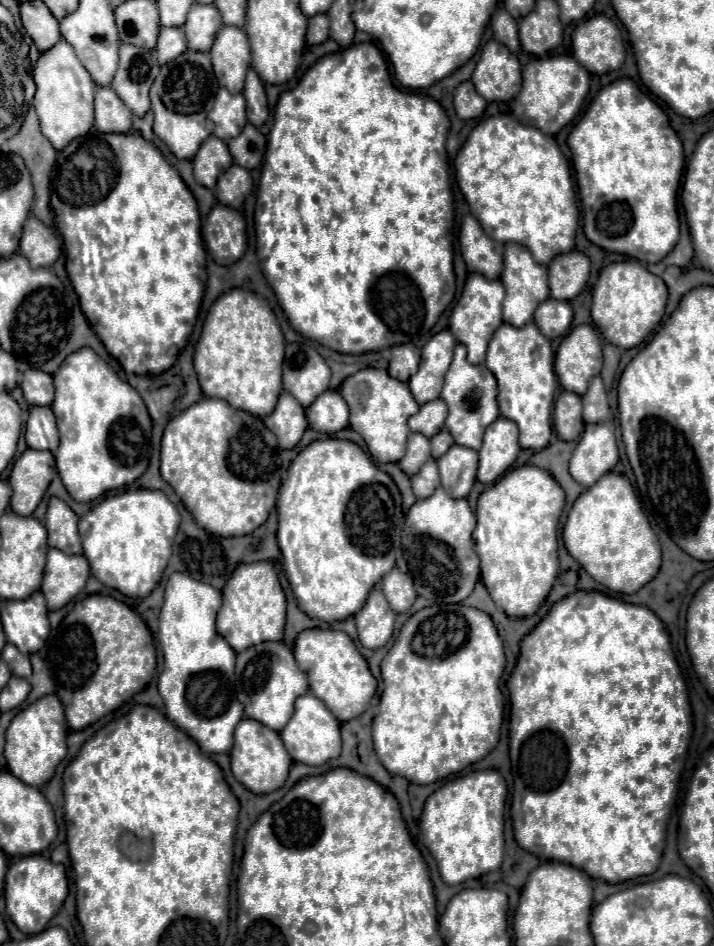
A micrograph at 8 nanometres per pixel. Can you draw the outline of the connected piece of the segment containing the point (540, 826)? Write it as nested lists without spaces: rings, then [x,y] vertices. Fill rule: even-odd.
[[[576,591],[554,603],[550,613],[536,625],[536,629],[524,637],[518,665],[506,685],[510,691],[510,761],[514,775],[512,793],[516,793],[516,797],[512,797],[510,813],[516,843],[542,859],[576,865],[592,879],[602,879],[606,883],[622,883],[642,875],[652,875],[658,869],[662,857],[666,825],[677,794],[678,780],[685,762],[684,753],[692,737],[692,707],[688,701],[686,685],[676,665],[668,631],[658,615],[654,615],[644,605],[624,603],[598,591]]]

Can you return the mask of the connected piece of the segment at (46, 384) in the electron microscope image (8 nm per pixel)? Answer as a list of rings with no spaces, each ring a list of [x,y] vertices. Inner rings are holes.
[[[28,369],[22,375],[20,387],[30,405],[50,405],[52,403],[52,397],[54,397],[52,375],[40,369]]]

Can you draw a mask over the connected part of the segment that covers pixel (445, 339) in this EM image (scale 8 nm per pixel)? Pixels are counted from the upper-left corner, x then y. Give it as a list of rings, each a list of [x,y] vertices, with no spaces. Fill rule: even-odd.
[[[440,331],[422,347],[420,369],[408,381],[408,387],[414,399],[418,401],[418,405],[424,405],[440,397],[444,373],[452,363],[454,345],[456,339],[450,335],[450,331]]]

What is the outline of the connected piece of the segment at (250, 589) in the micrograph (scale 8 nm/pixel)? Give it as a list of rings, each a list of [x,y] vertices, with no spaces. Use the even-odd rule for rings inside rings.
[[[268,561],[238,565],[226,587],[222,589],[222,595],[224,603],[216,619],[216,629],[232,645],[234,651],[240,653],[264,641],[282,641],[286,621],[286,597],[280,587],[278,575]]]

